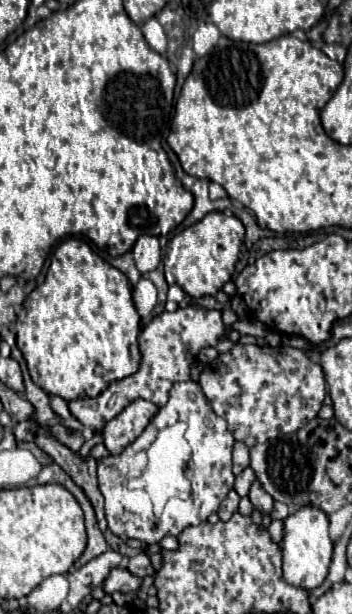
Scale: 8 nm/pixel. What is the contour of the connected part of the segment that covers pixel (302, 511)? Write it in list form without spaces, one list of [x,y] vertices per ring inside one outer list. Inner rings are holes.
[[[305,504],[297,508],[283,520],[283,578],[299,588],[313,590],[321,586],[327,576],[331,556],[333,556],[333,540],[329,538],[329,518],[321,508]]]

